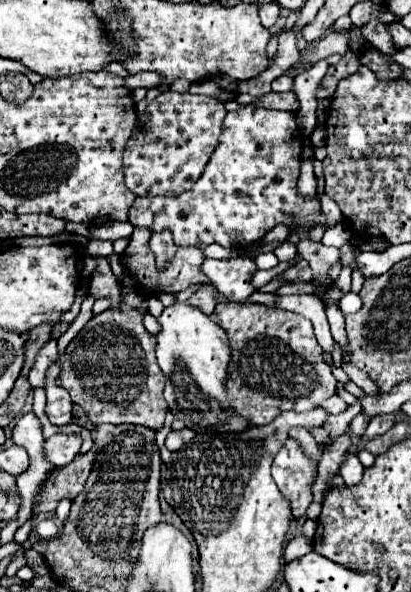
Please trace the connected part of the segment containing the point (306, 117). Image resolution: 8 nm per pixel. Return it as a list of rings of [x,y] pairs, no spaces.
[[[320,60],[316,62],[310,70],[298,74],[294,80],[294,92],[300,100],[300,110],[298,110],[298,124],[300,128],[304,130],[306,136],[312,134],[314,126],[316,126],[316,90],[322,82],[322,78],[326,76],[328,72],[328,62],[326,60]]]

